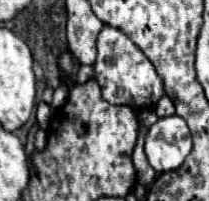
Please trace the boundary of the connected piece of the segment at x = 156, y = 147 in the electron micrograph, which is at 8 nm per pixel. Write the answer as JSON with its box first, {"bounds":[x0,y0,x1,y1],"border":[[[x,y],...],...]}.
{"bounds":[145,115,191,173],"border":[[[179,115],[163,117],[149,127],[145,155],[157,173],[167,173],[185,161],[191,153],[191,133]]]}

